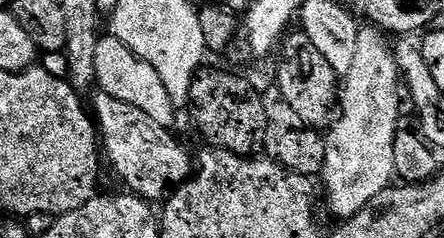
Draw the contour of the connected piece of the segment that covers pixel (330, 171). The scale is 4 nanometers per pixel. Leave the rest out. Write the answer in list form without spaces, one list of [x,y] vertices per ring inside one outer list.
[[[361,26],[358,33],[358,50],[355,51],[354,65],[351,66],[348,75],[343,80],[342,94],[338,99],[338,118],[331,124],[330,130],[326,135],[328,144],[326,145],[326,161],[324,162],[322,180],[324,179],[324,187],[328,190],[328,203],[332,206],[333,213],[337,215],[337,220],[340,221],[352,219],[359,211],[371,208],[372,203],[378,197],[378,193],[382,193],[386,188],[393,186],[394,180],[397,178],[396,166],[394,165],[394,141],[396,140],[398,130],[396,122],[401,122],[402,119],[398,113],[398,89],[402,86],[402,76],[400,74],[400,66],[396,64],[396,56],[390,43],[388,47],[387,38],[389,39],[389,36],[378,26]]]

